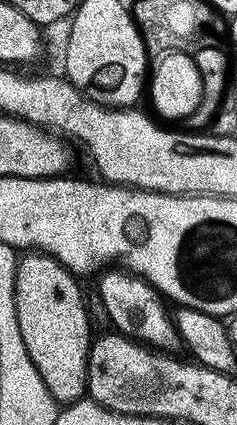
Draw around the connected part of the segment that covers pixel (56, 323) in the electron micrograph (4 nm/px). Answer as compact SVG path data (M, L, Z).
M43 253L21 257L16 268L16 307L18 328L26 340L26 352L57 403L71 404L86 394L90 327L84 307L82 286L72 271L65 270L55 258Z

